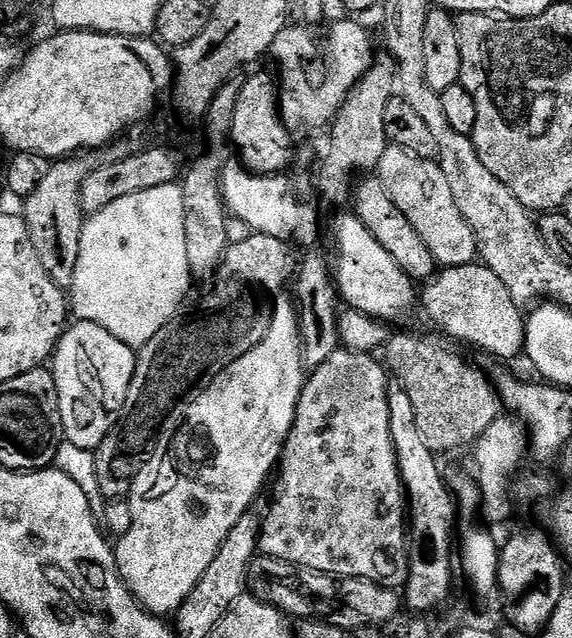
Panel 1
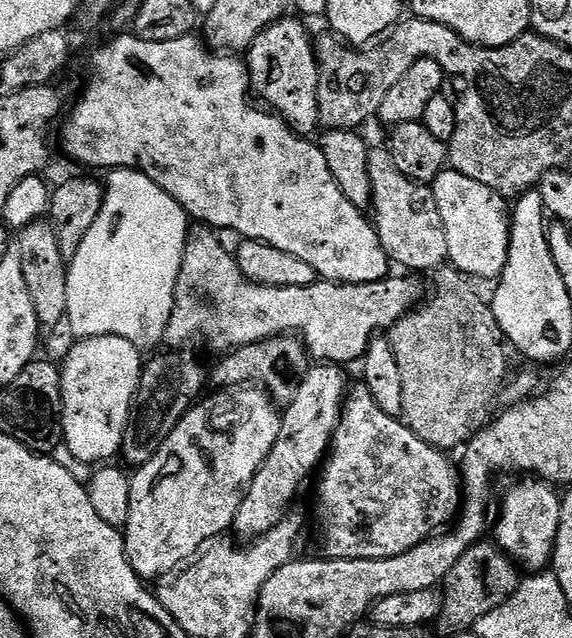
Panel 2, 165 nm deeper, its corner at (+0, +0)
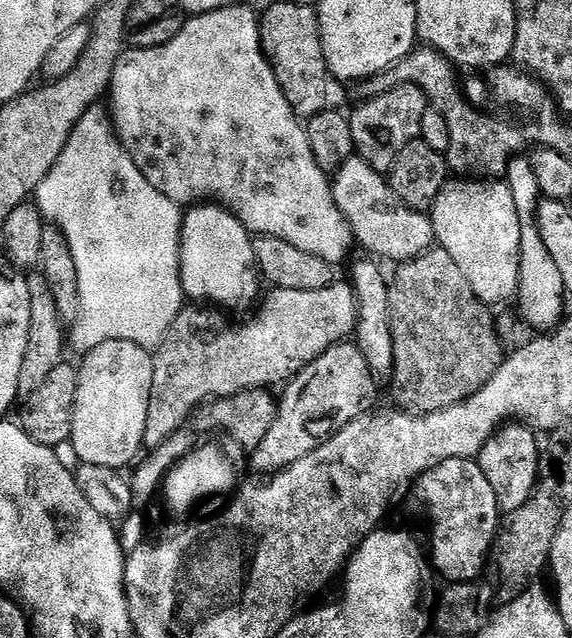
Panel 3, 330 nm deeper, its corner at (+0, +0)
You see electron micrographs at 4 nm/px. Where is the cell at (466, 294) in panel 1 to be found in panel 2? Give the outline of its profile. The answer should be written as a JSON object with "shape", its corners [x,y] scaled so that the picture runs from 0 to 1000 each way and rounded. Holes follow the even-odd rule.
{"shape":[[[337,350],[329,359],[325,386],[318,392],[318,417],[311,423],[308,466],[297,492],[297,505],[287,519],[285,538],[295,547],[315,549],[320,539],[351,533],[371,552],[397,555],[414,545],[449,539],[460,533],[481,533],[516,524],[531,534],[538,556],[547,566],[589,574],[610,574],[635,566],[636,550],[661,524],[677,522],[689,509],[722,487],[743,469],[745,451],[733,431],[691,433],[680,429],[661,442],[645,445],[589,445],[584,439],[554,437],[549,445],[448,445],[423,429],[411,400],[388,386],[379,359],[362,351]]]}

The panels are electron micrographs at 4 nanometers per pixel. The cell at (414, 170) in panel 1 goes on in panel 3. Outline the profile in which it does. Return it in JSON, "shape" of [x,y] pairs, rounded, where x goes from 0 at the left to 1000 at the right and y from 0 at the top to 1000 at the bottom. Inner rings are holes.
{"shape":[[[617,241],[579,277],[577,290],[580,310],[608,350],[617,378],[643,393],[638,397],[666,409],[705,411],[736,401],[757,387],[753,343],[708,324],[687,304],[684,287],[666,271],[656,270],[633,246]]]}

